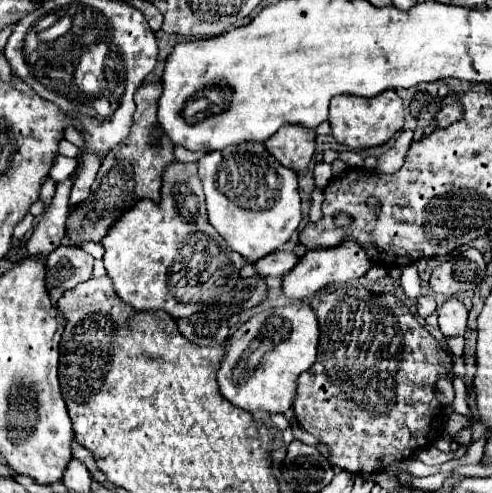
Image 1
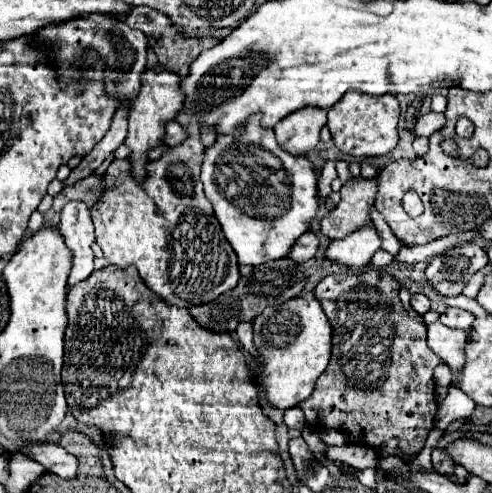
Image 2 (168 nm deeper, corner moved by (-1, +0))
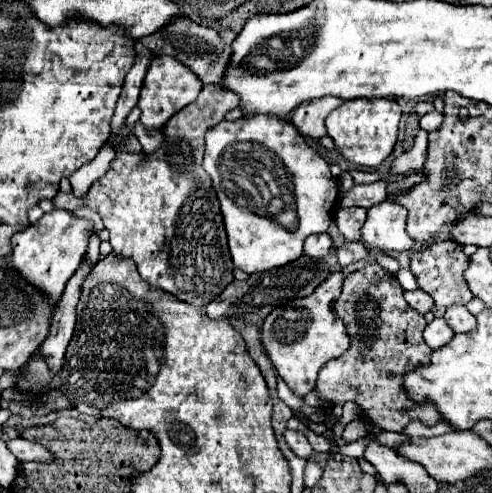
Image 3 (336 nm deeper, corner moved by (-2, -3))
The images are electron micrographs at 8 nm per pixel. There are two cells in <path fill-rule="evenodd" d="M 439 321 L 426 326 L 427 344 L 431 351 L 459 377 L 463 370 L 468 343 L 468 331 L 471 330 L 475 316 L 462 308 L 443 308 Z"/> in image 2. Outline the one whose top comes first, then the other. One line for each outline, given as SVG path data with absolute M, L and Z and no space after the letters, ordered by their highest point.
M445 307L441 310L438 320L449 328L469 331L473 326L475 316L462 308Z
M440 321L430 323L426 326L427 344L431 351L449 368L453 375L459 377L463 370L466 354L465 347L468 343L468 331L449 328Z

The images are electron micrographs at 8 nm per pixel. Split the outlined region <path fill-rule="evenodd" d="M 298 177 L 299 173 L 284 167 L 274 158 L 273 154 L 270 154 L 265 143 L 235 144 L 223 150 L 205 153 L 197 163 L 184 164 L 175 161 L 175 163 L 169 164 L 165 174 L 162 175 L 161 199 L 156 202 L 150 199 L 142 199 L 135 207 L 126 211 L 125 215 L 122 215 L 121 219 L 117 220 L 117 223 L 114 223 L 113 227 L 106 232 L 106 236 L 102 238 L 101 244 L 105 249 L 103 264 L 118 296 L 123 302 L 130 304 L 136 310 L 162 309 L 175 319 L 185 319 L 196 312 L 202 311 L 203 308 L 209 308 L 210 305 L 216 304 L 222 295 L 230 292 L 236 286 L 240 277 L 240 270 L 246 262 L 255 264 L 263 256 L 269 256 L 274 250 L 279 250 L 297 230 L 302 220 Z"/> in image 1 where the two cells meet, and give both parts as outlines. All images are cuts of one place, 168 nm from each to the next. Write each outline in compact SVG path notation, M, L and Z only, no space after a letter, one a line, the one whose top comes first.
M241 143L205 153L197 162L212 227L226 244L254 263L286 244L302 220L299 173L274 158L265 143Z
M175 161L162 175L161 199L141 202L106 232L101 244L105 249L103 264L118 296L136 310L162 309L175 319L185 319L203 308L216 304L218 299L236 286L245 259L232 250L218 231L212 227L205 206L205 195L197 163Z

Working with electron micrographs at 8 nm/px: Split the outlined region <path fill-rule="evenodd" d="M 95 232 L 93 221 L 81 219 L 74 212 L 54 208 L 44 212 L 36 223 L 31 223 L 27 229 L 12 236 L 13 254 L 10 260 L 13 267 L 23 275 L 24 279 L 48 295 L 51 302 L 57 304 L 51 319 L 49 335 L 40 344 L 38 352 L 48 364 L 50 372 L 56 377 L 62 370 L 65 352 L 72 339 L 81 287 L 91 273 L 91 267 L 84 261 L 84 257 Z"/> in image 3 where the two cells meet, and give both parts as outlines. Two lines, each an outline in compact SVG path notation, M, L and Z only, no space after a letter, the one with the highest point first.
M54 208L44 212L36 223L31 223L27 229L12 236L11 263L24 279L39 287L51 302L57 303L69 279L84 262L90 239L95 232L93 221L81 219L74 212Z
M82 262L80 268L72 275L60 296L54 315L51 319L48 337L40 344L40 356L48 364L48 369L54 376L62 370L65 352L72 339L76 323L76 308L81 295L81 287L91 273L88 262Z

